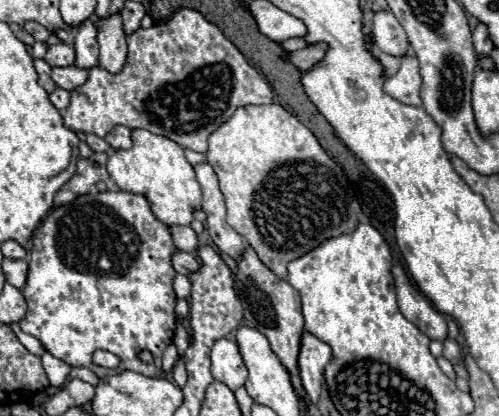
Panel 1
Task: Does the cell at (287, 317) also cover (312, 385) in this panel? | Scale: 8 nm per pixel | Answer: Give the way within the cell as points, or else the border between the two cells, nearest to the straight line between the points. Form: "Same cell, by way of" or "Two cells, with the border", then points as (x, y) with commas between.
Two cells, with the border (304, 331), (303, 335), (301, 336), (301, 347), (299, 350), (297, 366), (299, 369), (299, 376), (304, 388), (305, 396)

